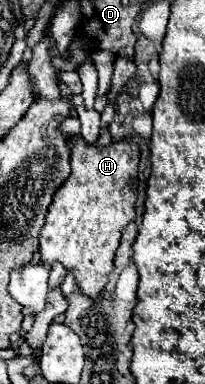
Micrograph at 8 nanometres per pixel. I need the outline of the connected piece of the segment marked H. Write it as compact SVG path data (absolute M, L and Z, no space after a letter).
M80 134L68 136L70 144L70 162L72 172L68 176L68 182L56 190L56 198L52 198L52 206L48 208L46 224L40 230L40 254L42 262L62 262L66 270L70 270L76 276L78 288L86 296L98 296L106 282L108 274L114 268L114 256L120 244L120 230L134 220L134 204L138 198L136 186L138 186L138 160L140 160L140 146L134 144L132 138L124 138L120 142L98 146L88 144Z

